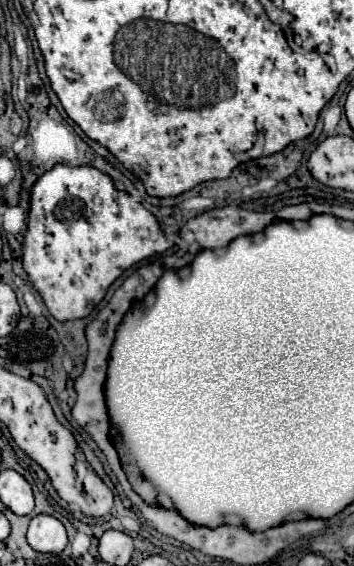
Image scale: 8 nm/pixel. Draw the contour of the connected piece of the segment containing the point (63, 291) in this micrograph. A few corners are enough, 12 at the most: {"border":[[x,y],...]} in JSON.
{"border":[[91,165],[31,191],[23,267],[57,321],[171,245]]}

